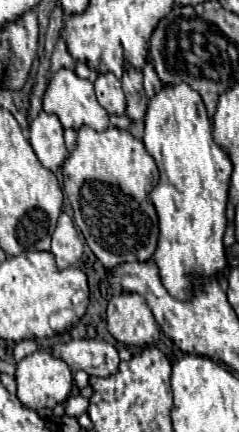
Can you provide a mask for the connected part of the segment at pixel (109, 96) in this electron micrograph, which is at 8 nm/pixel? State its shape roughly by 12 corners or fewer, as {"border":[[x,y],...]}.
{"border":[[98,74],[94,88],[108,114],[124,114],[122,84],[114,74]]}

